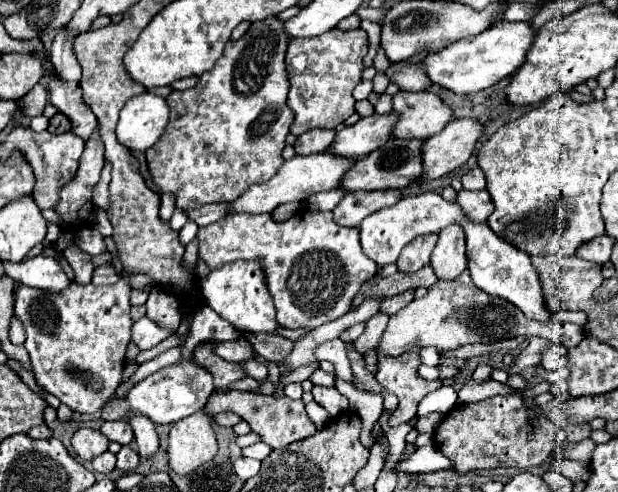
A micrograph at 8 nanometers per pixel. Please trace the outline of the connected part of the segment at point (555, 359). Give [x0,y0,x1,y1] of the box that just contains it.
[542,346,568,372]

